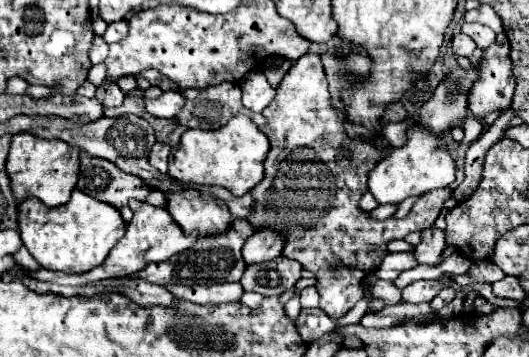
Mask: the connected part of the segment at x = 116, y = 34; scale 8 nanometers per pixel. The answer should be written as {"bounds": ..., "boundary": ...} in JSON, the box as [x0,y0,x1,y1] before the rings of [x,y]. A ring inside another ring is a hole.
{"bounds":[104,20,128,44],"boundary":[[[120,20],[120,22],[112,22],[108,24],[106,32],[104,32],[104,42],[108,44],[114,44],[114,42],[120,42],[124,36],[128,34],[128,22],[126,20]]]}

